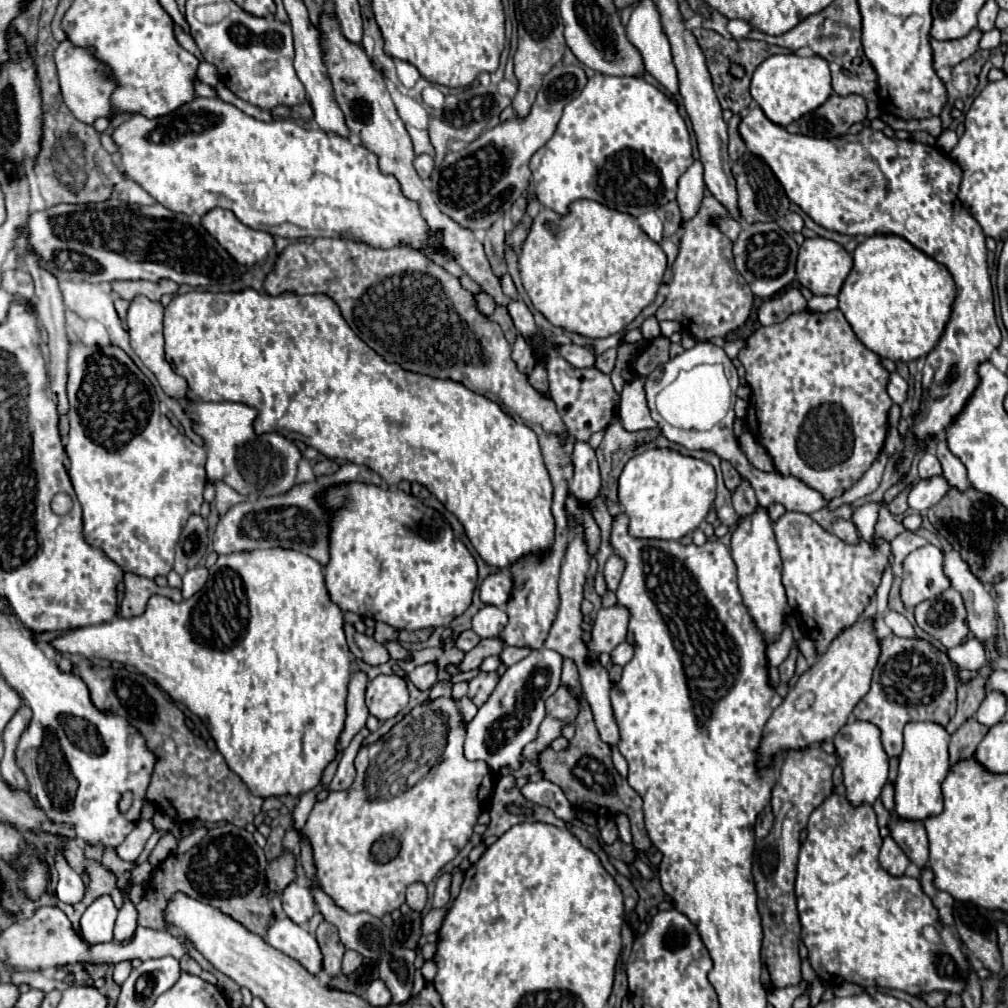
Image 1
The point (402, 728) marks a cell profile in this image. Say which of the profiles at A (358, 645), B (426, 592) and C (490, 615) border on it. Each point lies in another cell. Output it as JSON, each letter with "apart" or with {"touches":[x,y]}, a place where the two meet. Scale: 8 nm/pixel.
{"A":"apart","B":"apart","C":"apart"}

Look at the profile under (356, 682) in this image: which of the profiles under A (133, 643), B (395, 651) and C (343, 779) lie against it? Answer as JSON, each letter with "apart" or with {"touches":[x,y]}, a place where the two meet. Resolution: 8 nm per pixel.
{"A":{"touches":[345,710]},"B":"apart","C":{"touches":[352,738]}}

